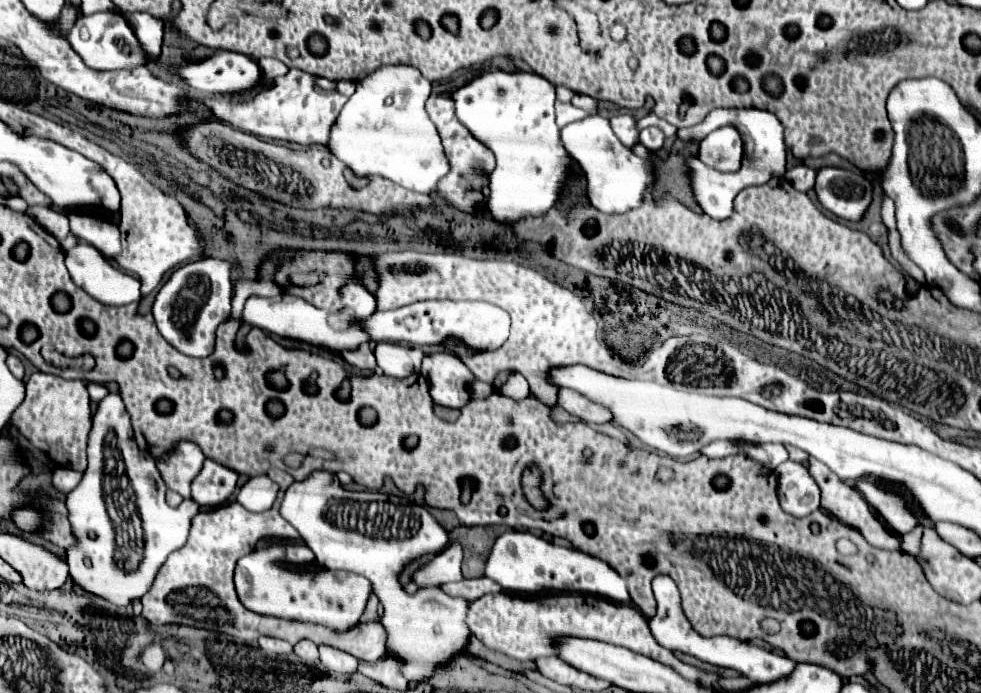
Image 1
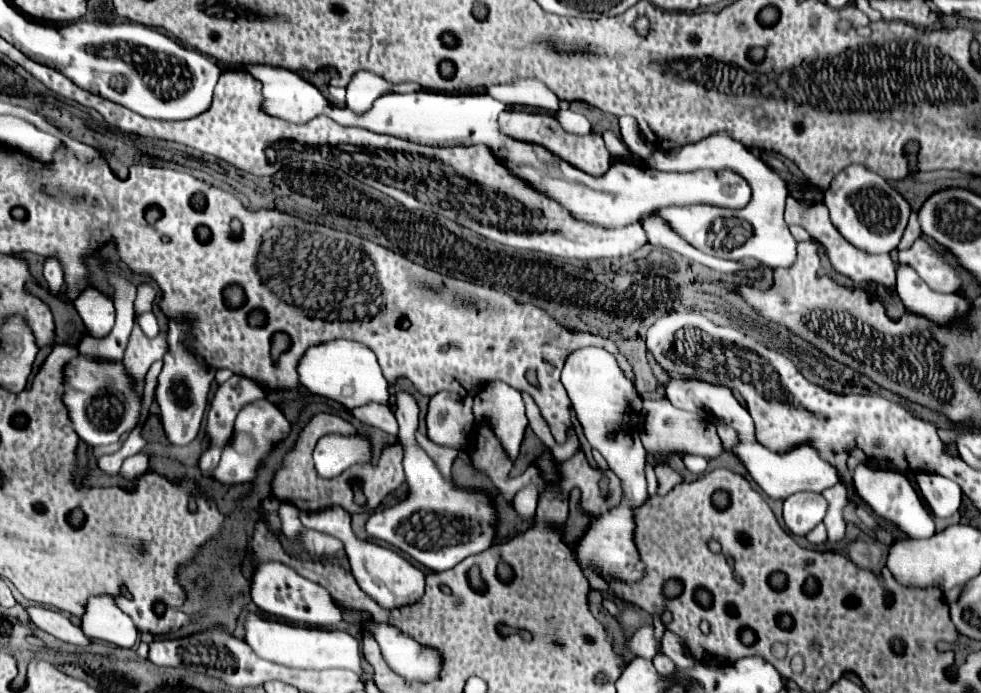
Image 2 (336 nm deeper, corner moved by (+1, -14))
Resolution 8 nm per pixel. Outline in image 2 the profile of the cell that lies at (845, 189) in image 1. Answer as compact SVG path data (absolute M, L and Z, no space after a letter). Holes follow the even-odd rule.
M859 164L847 166L833 178L831 186L823 192L823 204L829 208L831 224L839 234L867 254L889 254L895 250L911 214L909 204L895 188Z

